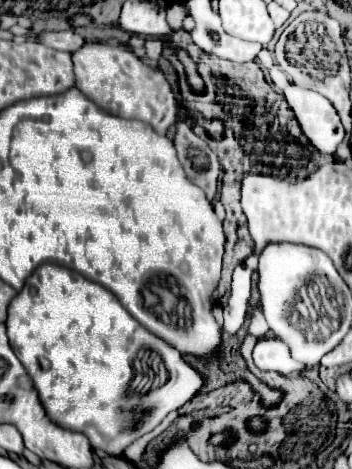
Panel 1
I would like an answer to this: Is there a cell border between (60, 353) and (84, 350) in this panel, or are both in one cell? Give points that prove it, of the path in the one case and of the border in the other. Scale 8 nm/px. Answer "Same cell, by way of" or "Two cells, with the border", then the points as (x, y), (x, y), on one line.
Same cell, by way of (72, 351)

